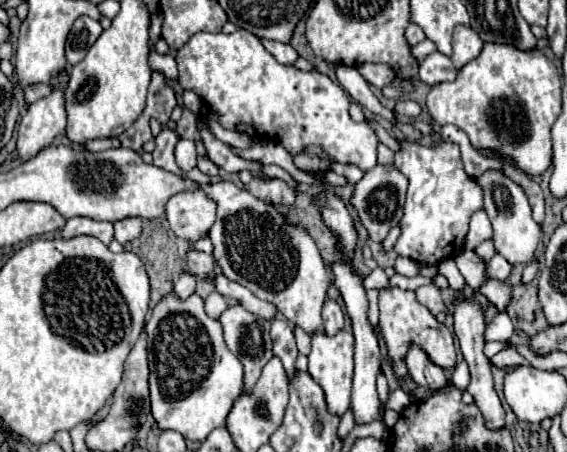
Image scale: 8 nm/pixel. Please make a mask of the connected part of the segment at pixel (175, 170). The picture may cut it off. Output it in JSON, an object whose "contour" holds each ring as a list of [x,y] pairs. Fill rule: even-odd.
{"contour":[[[162,130],[156,138],[156,150],[152,152],[152,156],[154,156],[154,166],[168,170],[176,176],[182,176],[182,170],[178,168],[178,164],[174,160],[176,142],[178,142],[178,134],[174,130]]]}

